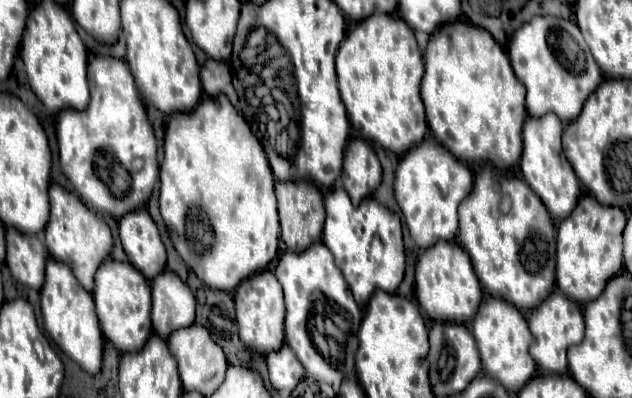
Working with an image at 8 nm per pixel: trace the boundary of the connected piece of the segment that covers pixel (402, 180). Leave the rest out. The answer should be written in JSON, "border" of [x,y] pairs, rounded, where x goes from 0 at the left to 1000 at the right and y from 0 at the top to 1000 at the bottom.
{"border":[[[674,352],[665,367],[652,372],[646,392],[636,392],[627,452],[623,452],[623,497],[639,538],[649,593],[661,623],[680,623],[693,603],[715,608],[722,598],[722,553],[725,513],[747,482],[747,432],[737,412],[725,407],[703,367]]]}

